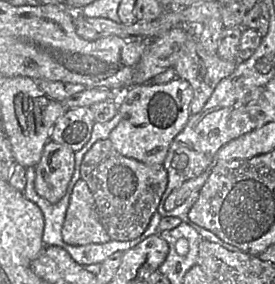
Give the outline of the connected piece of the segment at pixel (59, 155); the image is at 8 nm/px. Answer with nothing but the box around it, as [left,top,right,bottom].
[34,141,75,203]

